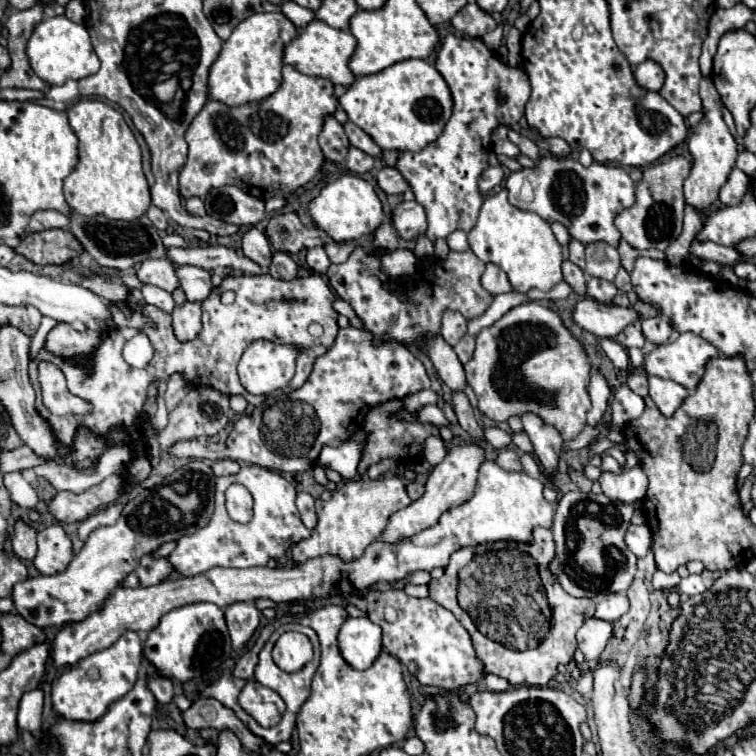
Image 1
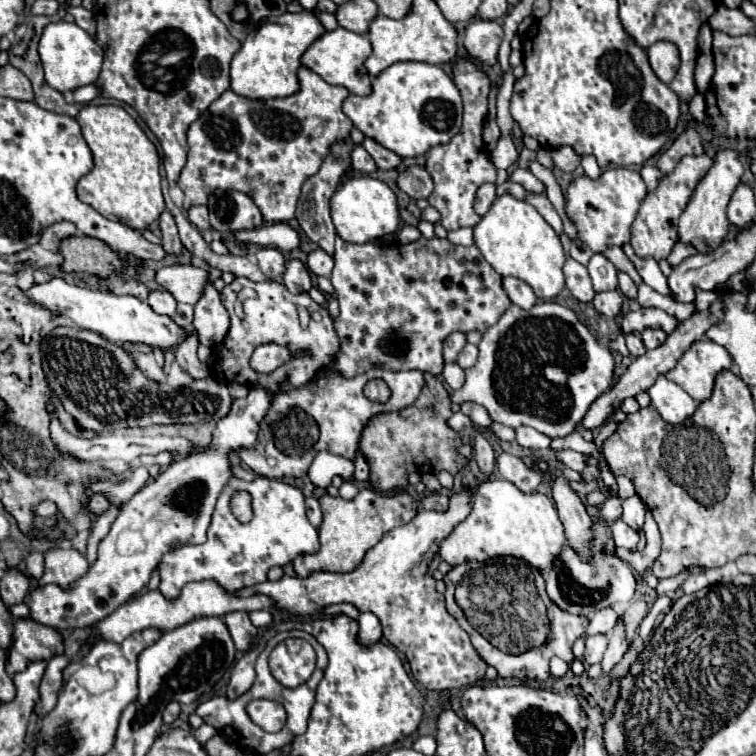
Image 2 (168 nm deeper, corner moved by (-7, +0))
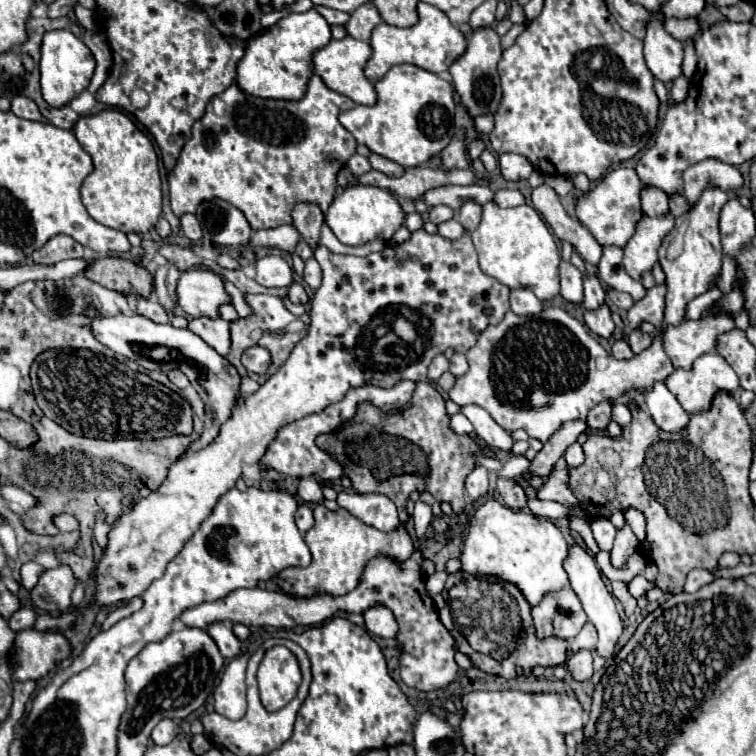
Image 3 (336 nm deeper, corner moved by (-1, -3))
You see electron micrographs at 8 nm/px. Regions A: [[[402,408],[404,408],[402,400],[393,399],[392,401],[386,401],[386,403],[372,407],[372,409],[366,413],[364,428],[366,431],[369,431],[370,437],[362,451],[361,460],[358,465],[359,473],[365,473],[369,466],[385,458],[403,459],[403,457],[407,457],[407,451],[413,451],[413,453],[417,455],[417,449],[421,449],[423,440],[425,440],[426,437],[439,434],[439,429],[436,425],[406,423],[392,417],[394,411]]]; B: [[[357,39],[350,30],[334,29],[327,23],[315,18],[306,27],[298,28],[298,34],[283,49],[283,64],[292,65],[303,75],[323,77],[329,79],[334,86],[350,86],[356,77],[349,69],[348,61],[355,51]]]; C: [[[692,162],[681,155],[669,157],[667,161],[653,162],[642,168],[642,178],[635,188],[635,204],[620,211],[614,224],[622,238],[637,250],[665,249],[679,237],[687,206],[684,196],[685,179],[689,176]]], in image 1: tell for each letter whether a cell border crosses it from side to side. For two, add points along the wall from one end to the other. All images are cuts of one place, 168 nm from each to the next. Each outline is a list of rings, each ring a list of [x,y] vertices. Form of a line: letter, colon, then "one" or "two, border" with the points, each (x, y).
A: one
B: one
C: one

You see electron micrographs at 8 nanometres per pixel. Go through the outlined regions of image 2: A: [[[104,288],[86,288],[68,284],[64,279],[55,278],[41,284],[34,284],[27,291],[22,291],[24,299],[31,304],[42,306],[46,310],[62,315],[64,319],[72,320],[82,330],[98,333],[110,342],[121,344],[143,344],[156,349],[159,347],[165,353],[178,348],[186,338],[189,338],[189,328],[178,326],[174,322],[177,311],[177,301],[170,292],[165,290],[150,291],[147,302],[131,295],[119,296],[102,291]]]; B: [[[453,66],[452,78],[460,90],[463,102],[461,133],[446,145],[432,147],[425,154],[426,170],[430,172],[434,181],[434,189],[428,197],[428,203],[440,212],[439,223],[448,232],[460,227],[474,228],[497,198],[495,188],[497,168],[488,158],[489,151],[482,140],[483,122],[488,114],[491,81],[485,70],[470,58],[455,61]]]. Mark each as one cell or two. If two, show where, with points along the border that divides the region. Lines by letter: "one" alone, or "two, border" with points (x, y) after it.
A: two, border (147, 301), (156, 312), (167, 314), (172, 318)
B: two, border (494, 184), (485, 182), (475, 192), (473, 210), (480, 218)

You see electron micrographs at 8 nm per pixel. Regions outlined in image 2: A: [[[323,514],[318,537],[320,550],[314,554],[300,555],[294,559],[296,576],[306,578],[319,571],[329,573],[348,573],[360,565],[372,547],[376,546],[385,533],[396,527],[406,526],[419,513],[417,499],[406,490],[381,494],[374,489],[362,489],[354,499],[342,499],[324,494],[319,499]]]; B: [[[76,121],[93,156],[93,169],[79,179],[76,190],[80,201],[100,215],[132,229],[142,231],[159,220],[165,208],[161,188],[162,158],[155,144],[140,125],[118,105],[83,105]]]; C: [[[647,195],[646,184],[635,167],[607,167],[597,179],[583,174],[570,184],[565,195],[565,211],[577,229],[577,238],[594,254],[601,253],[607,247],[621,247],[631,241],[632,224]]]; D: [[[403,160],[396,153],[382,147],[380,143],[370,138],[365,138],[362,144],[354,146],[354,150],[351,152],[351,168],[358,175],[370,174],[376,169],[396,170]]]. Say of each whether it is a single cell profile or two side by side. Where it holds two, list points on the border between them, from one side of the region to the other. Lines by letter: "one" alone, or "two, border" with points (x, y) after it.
A: one
B: one
C: one
D: two, border (361, 144), (373, 158), (377, 168)

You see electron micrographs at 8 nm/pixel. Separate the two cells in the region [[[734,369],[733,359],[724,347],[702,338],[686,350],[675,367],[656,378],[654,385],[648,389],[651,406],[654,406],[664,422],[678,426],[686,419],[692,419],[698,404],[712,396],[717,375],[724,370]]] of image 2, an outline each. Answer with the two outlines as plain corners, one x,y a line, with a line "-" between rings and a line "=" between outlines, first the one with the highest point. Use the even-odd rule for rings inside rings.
702,338
686,350
665,377
682,387
694,401
702,403
712,396
717,375
734,369
733,359
724,347
=
665,375
656,378
654,385
648,389
648,395
651,406
654,406
664,422
672,426
692,419
699,404
682,387
666,379

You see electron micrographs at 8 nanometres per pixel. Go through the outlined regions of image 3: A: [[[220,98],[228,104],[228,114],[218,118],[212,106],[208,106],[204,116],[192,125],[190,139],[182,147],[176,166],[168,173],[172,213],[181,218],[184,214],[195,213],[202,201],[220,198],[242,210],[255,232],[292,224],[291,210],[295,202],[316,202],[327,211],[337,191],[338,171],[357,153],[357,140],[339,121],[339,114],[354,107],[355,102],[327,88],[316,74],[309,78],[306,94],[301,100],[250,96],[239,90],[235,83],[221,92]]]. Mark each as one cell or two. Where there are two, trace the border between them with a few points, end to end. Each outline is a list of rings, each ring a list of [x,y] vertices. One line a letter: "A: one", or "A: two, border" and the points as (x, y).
A: one

